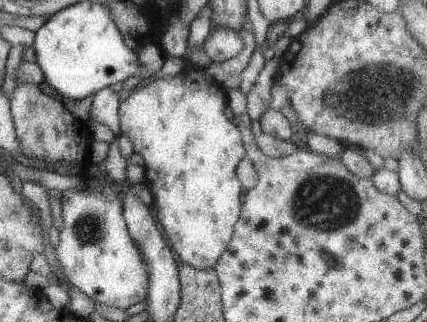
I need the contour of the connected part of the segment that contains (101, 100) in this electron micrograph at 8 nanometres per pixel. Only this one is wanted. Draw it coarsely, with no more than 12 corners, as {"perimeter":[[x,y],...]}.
{"perimeter":[[117,93],[93,95],[87,122],[119,133]]}

